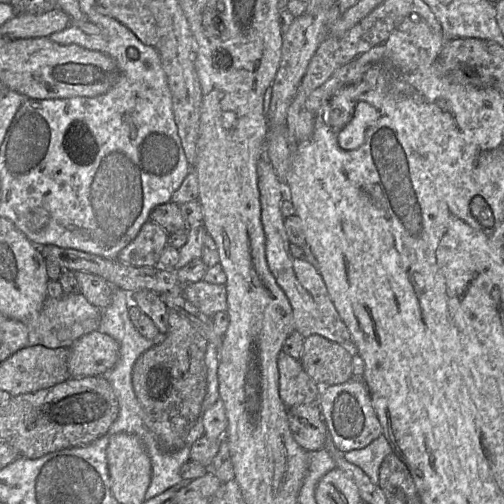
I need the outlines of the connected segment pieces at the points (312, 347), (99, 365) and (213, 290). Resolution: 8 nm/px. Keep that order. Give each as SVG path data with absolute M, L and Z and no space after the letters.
M315 334L304 339L299 361L312 380L323 388L353 377L352 358L348 349Z
M99 331L82 336L69 350L68 370L71 377L106 374L119 359L118 342Z
M204 280L184 284L182 295L203 314L210 318L219 311L227 310L225 284L212 284Z

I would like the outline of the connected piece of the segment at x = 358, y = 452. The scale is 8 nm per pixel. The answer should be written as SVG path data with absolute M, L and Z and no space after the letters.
M381 434L364 448L350 450L344 453L345 459L360 467L373 484L379 485L379 469L383 459L393 452L388 440Z

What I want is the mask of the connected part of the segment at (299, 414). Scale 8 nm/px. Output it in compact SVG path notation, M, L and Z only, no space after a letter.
M318 402L291 407L287 414L293 438L302 448L308 452L325 448L328 428Z

